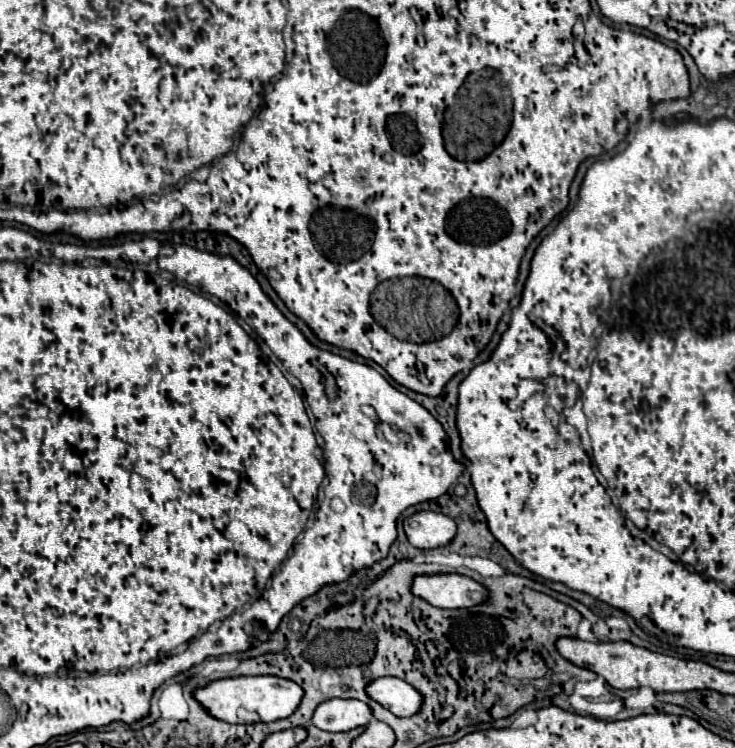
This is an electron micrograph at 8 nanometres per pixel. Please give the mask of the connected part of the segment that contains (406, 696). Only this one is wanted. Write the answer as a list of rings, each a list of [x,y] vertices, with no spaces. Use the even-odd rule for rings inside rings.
[[[390,676],[378,678],[372,684],[368,684],[368,696],[392,710],[392,714],[404,718],[418,714],[424,704],[424,696],[412,684]]]

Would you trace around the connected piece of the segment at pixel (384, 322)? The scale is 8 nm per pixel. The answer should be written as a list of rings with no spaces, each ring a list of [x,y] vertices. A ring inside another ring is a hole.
[[[394,278],[382,282],[372,294],[372,316],[398,340],[422,344],[448,336],[456,326],[460,312],[456,300],[438,282],[428,278]]]

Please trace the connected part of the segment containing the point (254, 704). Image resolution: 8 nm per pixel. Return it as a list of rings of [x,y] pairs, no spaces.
[[[236,676],[222,678],[206,688],[196,690],[196,700],[216,718],[230,724],[254,724],[254,722],[274,722],[288,718],[300,706],[304,696],[302,686],[288,678],[278,676]]]

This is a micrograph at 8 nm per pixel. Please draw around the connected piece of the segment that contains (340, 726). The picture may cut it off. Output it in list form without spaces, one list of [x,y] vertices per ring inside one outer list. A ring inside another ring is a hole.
[[[332,698],[320,704],[314,712],[314,726],[328,732],[348,732],[358,726],[366,726],[374,720],[372,708],[362,700],[352,698]]]

